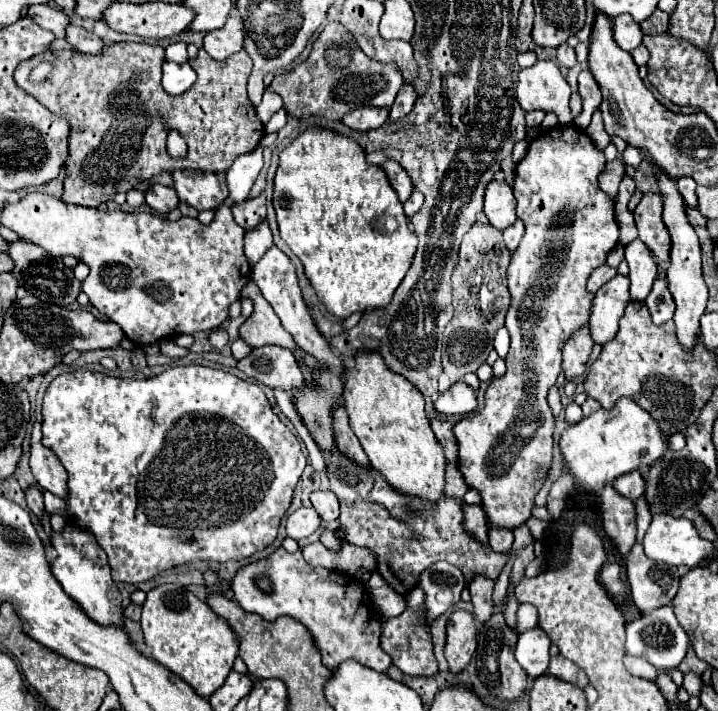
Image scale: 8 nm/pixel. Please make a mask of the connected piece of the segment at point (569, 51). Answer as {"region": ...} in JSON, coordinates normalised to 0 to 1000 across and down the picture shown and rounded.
{"region":[[[787,59],[779,62],[779,68],[776,68],[776,84],[779,84],[784,93],[790,93],[790,96],[801,93],[801,87],[804,87],[804,82],[801,82],[801,70],[798,70],[795,65],[790,65]]]}

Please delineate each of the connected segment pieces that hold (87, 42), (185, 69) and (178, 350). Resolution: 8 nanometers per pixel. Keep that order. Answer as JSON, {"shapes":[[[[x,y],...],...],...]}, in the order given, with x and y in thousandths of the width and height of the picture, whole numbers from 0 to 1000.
{"shapes":[[[[110,37],[93,39],[93,59],[99,59],[116,76],[138,76],[146,68],[146,59],[138,51],[132,51],[130,45],[121,45],[118,39],[110,39]]],[[[227,87],[227,110],[224,118],[235,132],[255,132],[272,115],[272,98],[263,90]]],[[[226,478],[223,495],[237,504],[252,504],[260,499],[262,491],[244,484],[241,478]]]]}

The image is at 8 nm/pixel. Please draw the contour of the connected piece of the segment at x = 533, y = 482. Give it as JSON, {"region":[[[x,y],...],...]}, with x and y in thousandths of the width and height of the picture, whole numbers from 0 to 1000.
{"region":[[[773,177],[767,183],[759,183],[753,186],[748,194],[742,194],[737,200],[737,208],[734,208],[734,217],[728,219],[728,225],[720,228],[720,236],[717,236],[717,256],[714,256],[714,270],[717,270],[717,278],[720,278],[720,304],[723,309],[728,309],[731,315],[731,332],[723,343],[723,349],[712,357],[712,371],[709,371],[709,380],[706,380],[706,394],[709,394],[709,411],[712,411],[712,428],[709,428],[709,436],[706,436],[706,444],[703,444],[703,461],[709,464],[709,473],[712,473],[712,492],[703,504],[706,509],[706,523],[703,529],[687,534],[681,543],[678,543],[678,551],[675,551],[675,571],[673,577],[667,579],[659,579],[659,582],[650,582],[642,588],[642,594],[636,594],[631,599],[634,605],[634,613],[636,613],[636,624],[639,624],[639,661],[650,678],[653,686],[662,686],[670,700],[673,700],[673,717],[678,723],[678,731],[681,731],[681,740],[692,740],[692,743],[706,743],[706,745],[714,745],[720,743],[723,737],[731,737],[737,729],[740,729],[740,717],[742,717],[742,703],[748,698],[748,692],[753,689],[756,678],[762,675],[765,669],[765,658],[767,658],[767,644],[770,644],[770,605],[773,605],[773,585],[767,585],[767,574],[762,568],[762,551],[765,546],[773,540],[776,529],[781,526],[781,492],[787,487],[787,481],[795,475],[798,467],[804,467],[806,461],[812,461],[820,450],[820,433],[823,433],[823,411],[818,408],[818,391],[823,388],[823,383],[843,371],[843,363],[845,357],[857,349],[859,338],[862,338],[862,318],[859,318],[859,309],[857,309],[857,284],[834,264],[834,245],[840,242],[843,236],[843,217],[840,211],[834,211],[829,205],[829,200],[818,191],[815,183],[804,180],[804,177]]]}

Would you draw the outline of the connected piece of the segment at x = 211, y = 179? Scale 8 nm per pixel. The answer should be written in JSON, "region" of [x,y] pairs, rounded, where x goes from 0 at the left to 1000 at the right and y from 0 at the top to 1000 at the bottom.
{"region":[[[249,239],[241,242],[244,267],[249,273],[249,281],[260,284],[263,290],[280,295],[299,295],[305,293],[316,276],[316,253],[313,242],[266,242],[266,239]]]}

